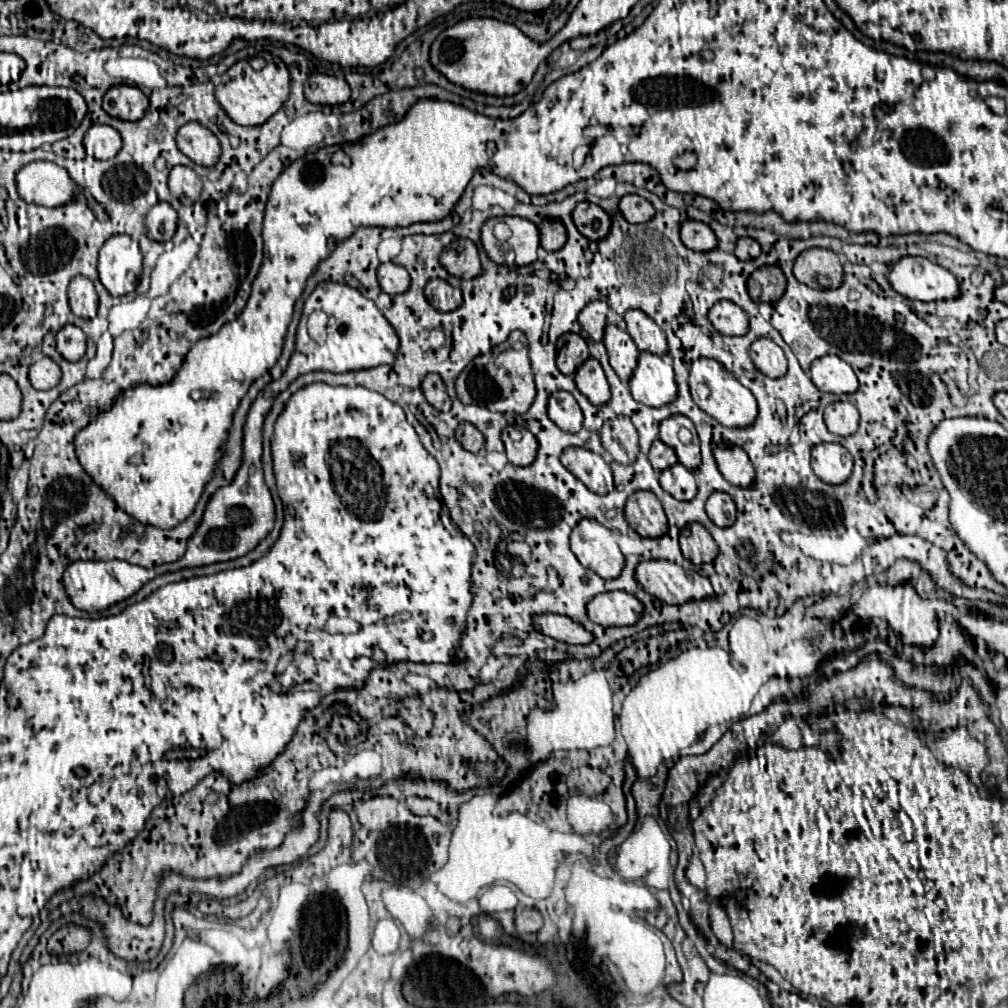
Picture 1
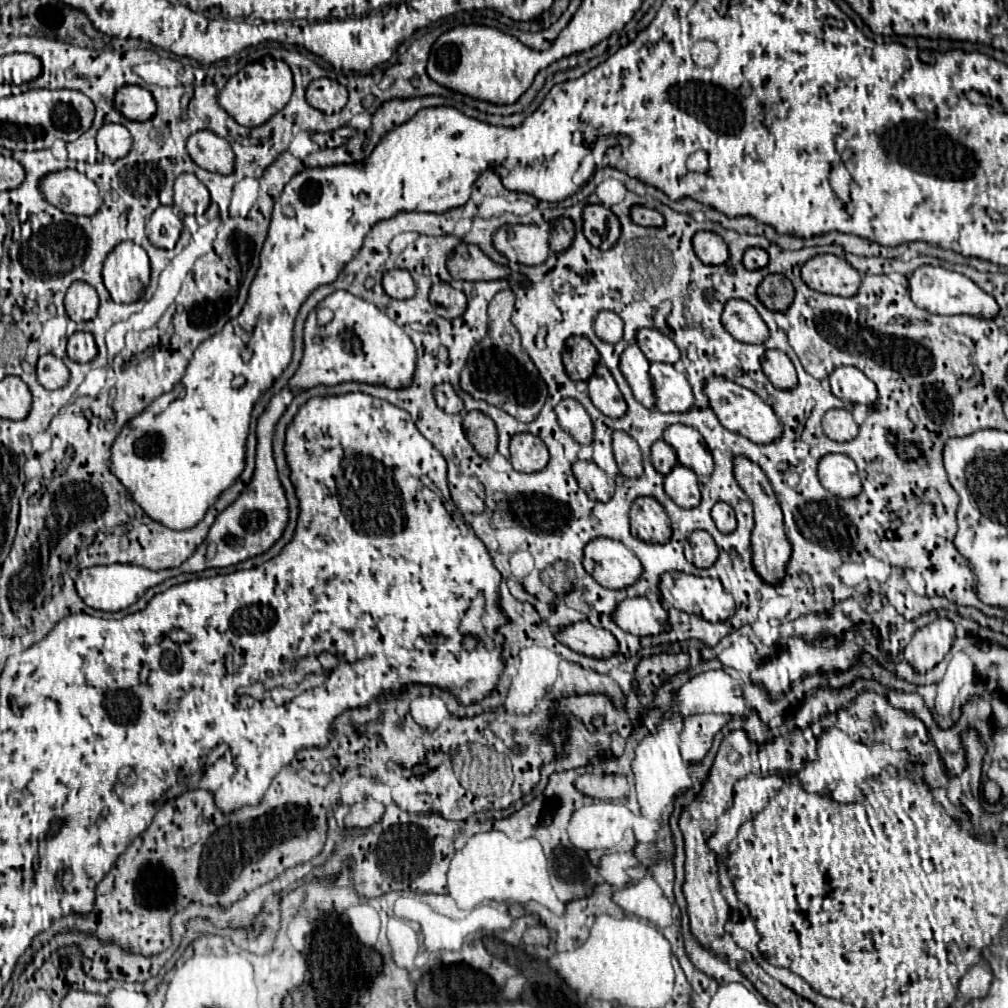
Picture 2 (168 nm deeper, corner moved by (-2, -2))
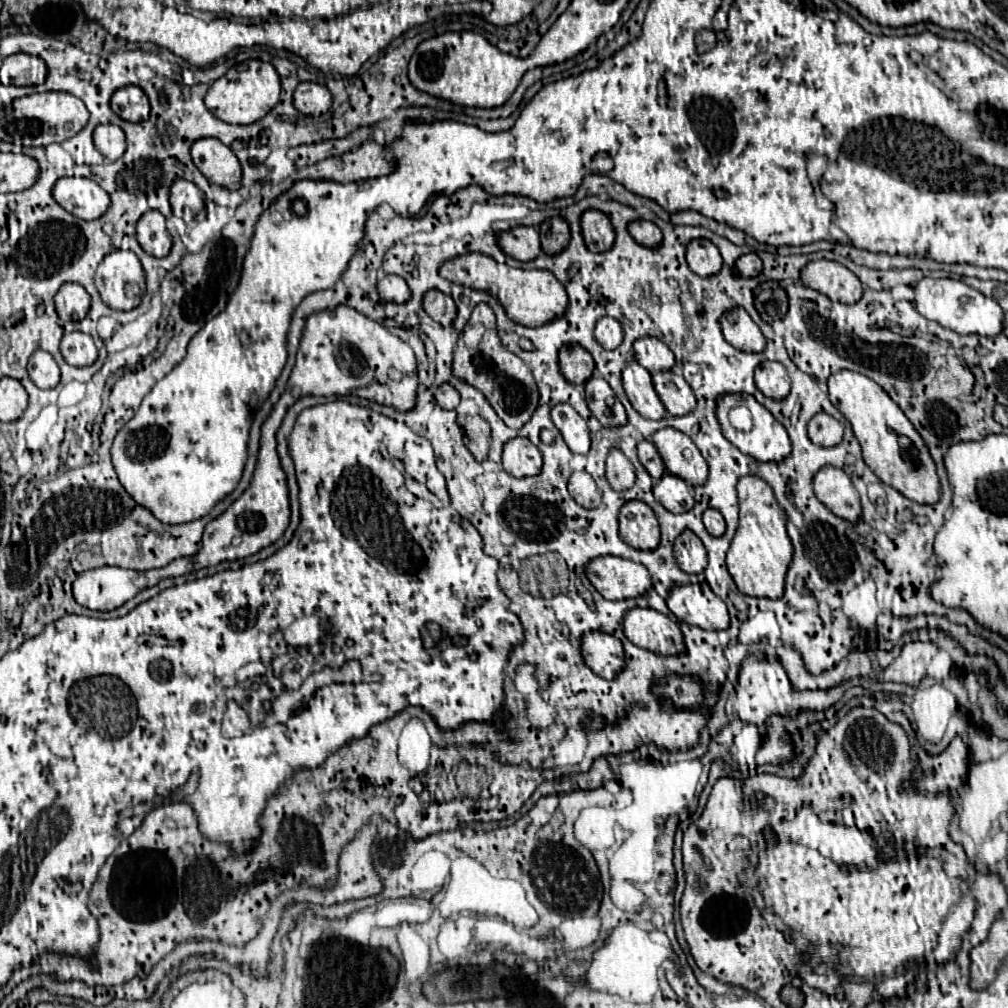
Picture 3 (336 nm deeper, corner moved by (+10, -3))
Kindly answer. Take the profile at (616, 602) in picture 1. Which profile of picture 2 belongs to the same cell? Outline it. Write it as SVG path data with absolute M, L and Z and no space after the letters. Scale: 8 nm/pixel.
M625 598L613 612L613 622L635 636L649 636L669 630L667 610L663 606L651 604L647 598Z

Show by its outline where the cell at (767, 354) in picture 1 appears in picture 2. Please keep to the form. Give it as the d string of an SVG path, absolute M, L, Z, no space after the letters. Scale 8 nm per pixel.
M765 350L761 358L761 366L765 376L771 380L775 388L781 390L791 390L797 386L797 374L795 366L791 364L789 356L781 350Z

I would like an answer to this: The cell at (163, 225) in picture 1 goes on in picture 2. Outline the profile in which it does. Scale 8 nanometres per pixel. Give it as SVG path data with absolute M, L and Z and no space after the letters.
M159 206L149 218L145 232L153 246L173 250L175 242L179 240L181 228L183 228L181 216L171 206Z

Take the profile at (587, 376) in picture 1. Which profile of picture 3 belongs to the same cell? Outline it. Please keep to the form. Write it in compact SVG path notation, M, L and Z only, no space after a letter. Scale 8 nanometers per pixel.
M593 375L585 385L585 393L591 413L599 419L603 427L621 427L627 423L625 407L603 377Z

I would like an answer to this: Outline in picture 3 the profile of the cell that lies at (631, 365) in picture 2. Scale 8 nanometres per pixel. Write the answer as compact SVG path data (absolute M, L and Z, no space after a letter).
M631 361L625 367L623 387L625 387L625 393L631 401L631 405L635 407L635 411L641 417L659 421L665 415L667 409L663 407L663 401L659 399L655 387L653 387L651 373L645 367L641 367L637 361Z

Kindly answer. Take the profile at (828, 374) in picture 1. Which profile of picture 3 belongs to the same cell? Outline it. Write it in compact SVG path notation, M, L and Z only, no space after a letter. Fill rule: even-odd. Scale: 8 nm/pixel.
M857 371L833 373L827 385L831 403L851 423L853 433L861 445L863 459L871 467L871 471L885 485L891 485L893 489L897 489L901 495L905 495L915 503L921 505L937 503L941 485L935 471L935 463L927 451L927 445L923 443L923 437L919 435L919 431L915 431L915 427L899 409L899 405L873 379ZM897 435L905 435L905 453L901 453Z

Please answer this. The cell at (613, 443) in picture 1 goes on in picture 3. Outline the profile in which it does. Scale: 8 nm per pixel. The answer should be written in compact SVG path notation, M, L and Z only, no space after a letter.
M611 449L607 457L607 481L615 491L625 491L635 485L635 467L619 449Z

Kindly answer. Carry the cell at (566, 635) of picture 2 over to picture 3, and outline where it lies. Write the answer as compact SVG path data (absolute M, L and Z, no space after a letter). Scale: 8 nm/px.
M585 633L583 635L583 659L593 673L611 681L625 667L623 643L607 633Z

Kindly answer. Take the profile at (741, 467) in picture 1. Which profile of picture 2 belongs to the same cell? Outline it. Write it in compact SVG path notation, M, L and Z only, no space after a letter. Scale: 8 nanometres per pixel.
M735 458L733 474L735 474L735 480L741 486L741 490L753 502L753 510L755 510L755 528L753 528L753 536L751 536L755 570L765 582L777 584L785 576L785 566L787 566L789 556L791 556L791 546L789 546L785 530L783 530L783 514L781 514L781 508L777 504L775 492L769 484L765 472L755 462L751 462L747 458Z

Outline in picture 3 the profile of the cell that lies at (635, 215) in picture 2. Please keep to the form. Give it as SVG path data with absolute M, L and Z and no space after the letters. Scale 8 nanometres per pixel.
M633 221L629 225L629 233L643 247L657 247L663 239L661 229L655 223L649 223L649 221Z

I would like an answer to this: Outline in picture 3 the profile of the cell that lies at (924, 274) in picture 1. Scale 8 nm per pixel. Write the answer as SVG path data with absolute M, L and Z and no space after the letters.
M921 279L915 287L915 307L923 317L937 321L947 329L953 329L959 335L977 333L985 337L995 337L1001 335L1005 327L1003 309L995 299L989 299L977 289L971 289L969 285L955 279Z

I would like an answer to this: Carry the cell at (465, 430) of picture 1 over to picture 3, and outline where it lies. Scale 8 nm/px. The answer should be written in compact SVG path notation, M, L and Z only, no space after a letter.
M459 415L457 423L465 431L465 445L477 461L485 461L491 443L489 423L481 415Z

